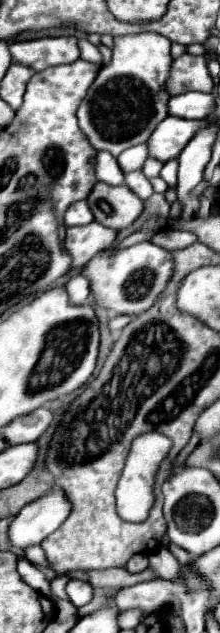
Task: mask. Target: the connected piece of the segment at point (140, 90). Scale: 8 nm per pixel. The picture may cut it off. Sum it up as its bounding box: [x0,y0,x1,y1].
[77,33,171,157]

